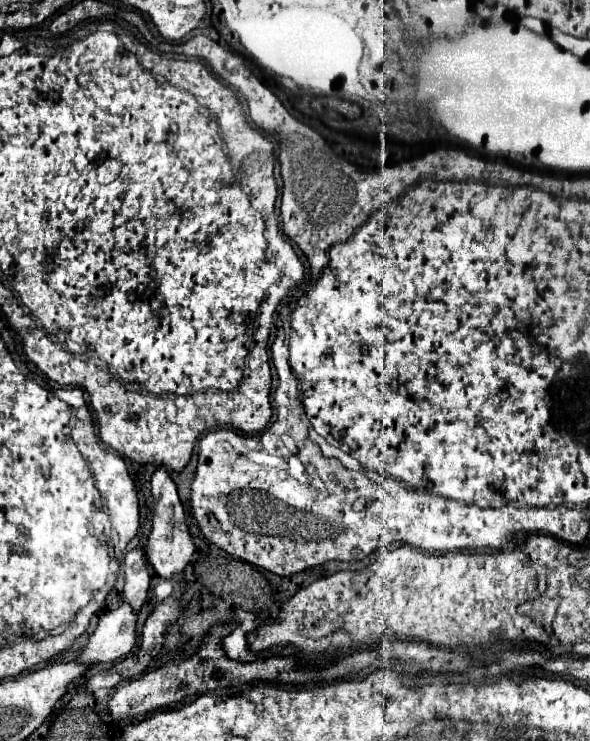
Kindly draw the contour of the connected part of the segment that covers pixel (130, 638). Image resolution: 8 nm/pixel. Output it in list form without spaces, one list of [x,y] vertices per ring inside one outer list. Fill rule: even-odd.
[[[122,604],[120,608],[100,616],[100,624],[90,636],[88,648],[80,652],[76,662],[116,662],[132,652],[136,646],[136,620],[138,616],[130,604]]]

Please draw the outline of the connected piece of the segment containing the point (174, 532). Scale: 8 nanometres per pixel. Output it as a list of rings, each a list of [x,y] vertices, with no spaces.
[[[162,466],[152,474],[152,496],[156,500],[156,504],[154,504],[154,524],[152,524],[152,534],[150,534],[150,540],[148,540],[146,554],[148,554],[148,562],[152,564],[152,568],[156,570],[156,574],[160,578],[172,578],[174,574],[182,572],[186,568],[186,564],[192,560],[194,542],[188,534],[186,514],[184,514],[182,502],[178,498],[176,484],[168,476],[166,468],[162,468]]]

